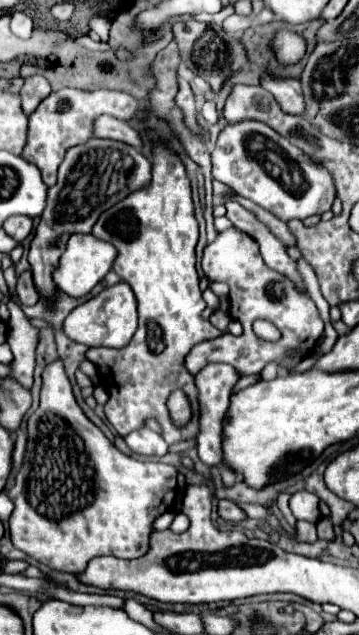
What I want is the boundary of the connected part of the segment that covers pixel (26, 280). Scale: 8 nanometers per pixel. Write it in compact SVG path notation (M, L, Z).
M24 272L20 278L18 278L18 286L16 286L16 294L20 298L20 302L24 306L34 306L38 300L40 300L40 294L32 282L32 274L30 272Z

